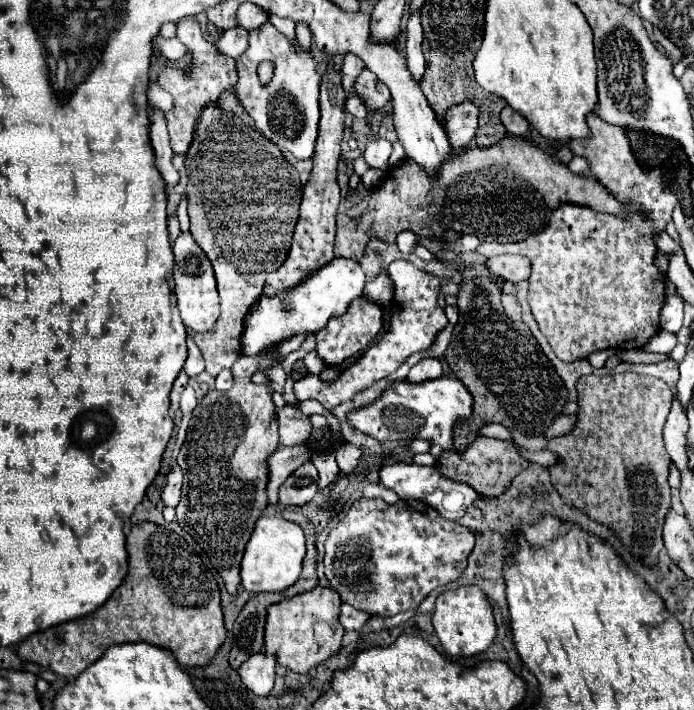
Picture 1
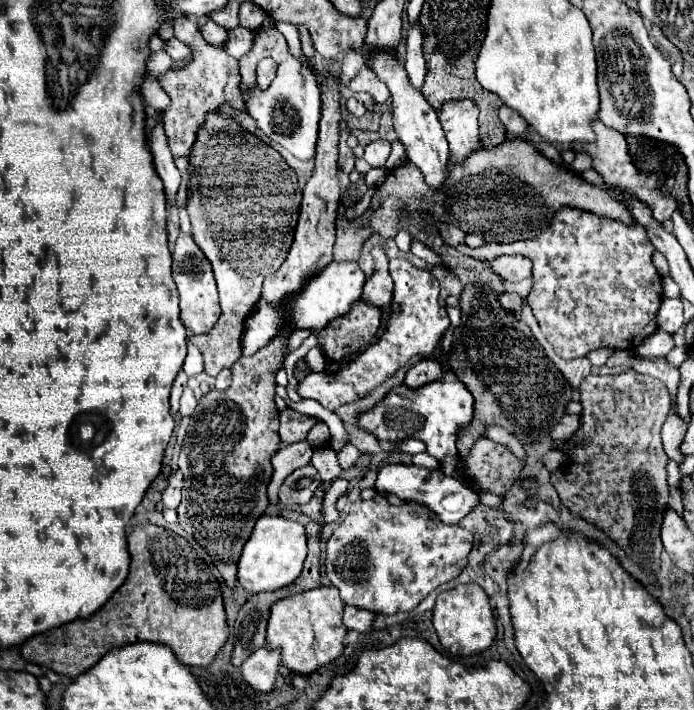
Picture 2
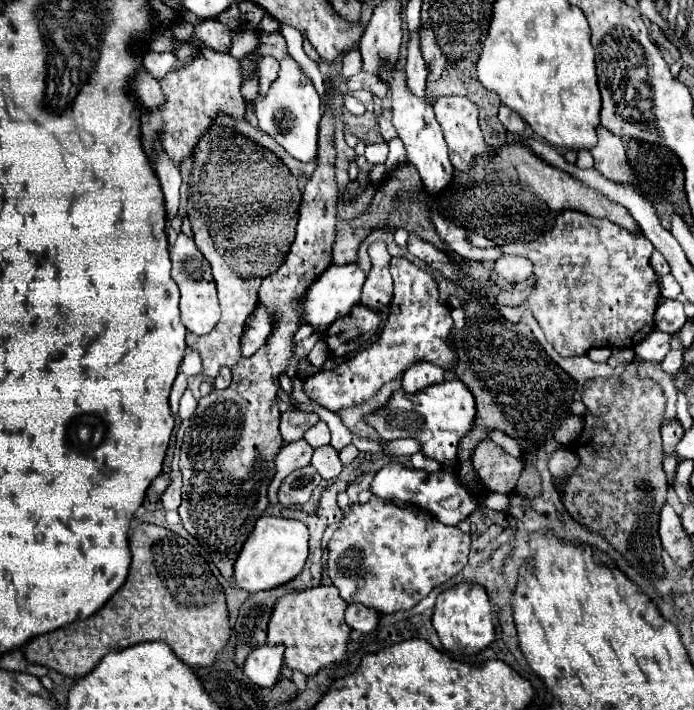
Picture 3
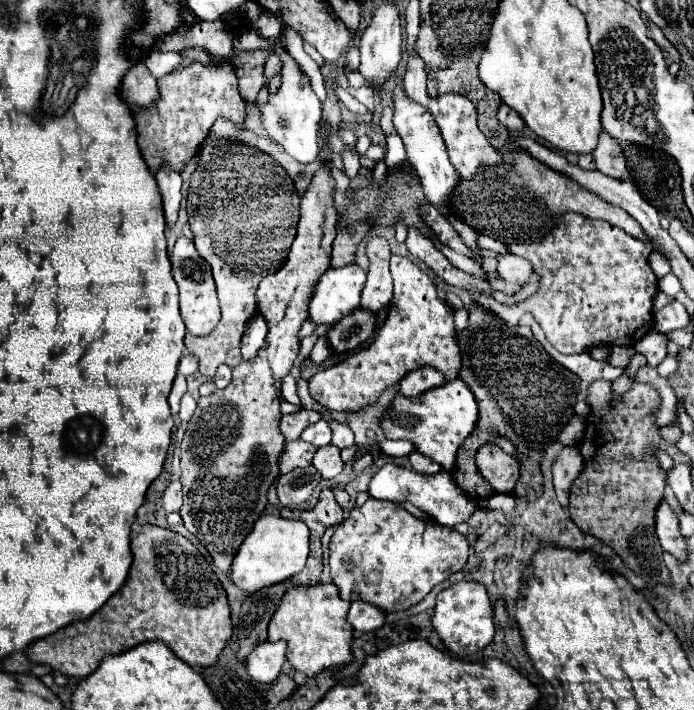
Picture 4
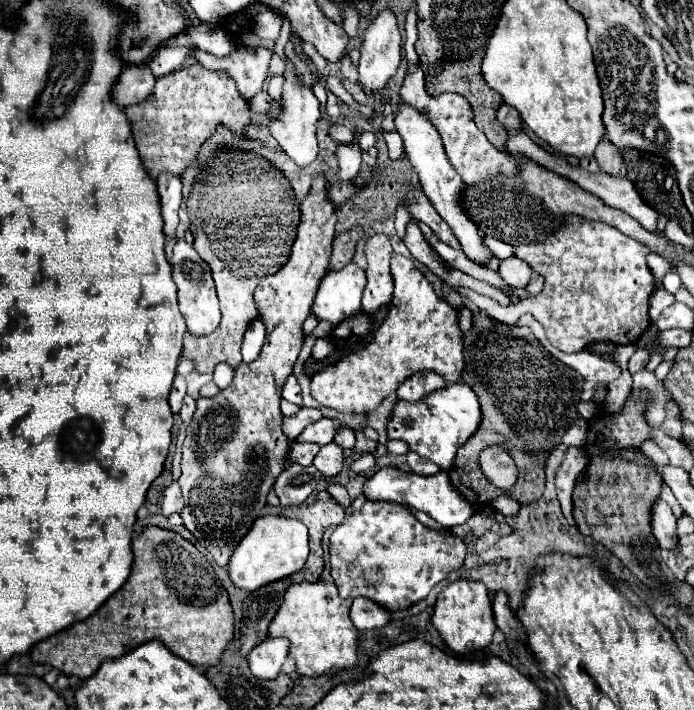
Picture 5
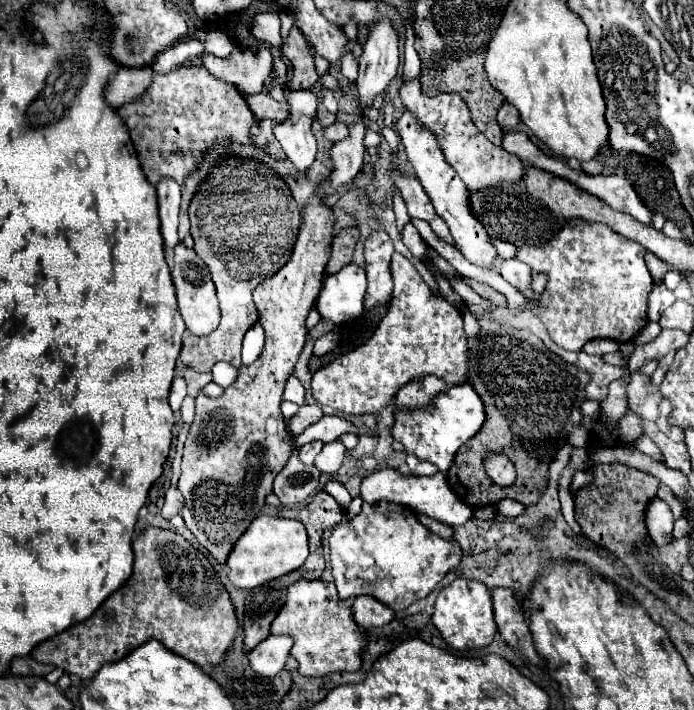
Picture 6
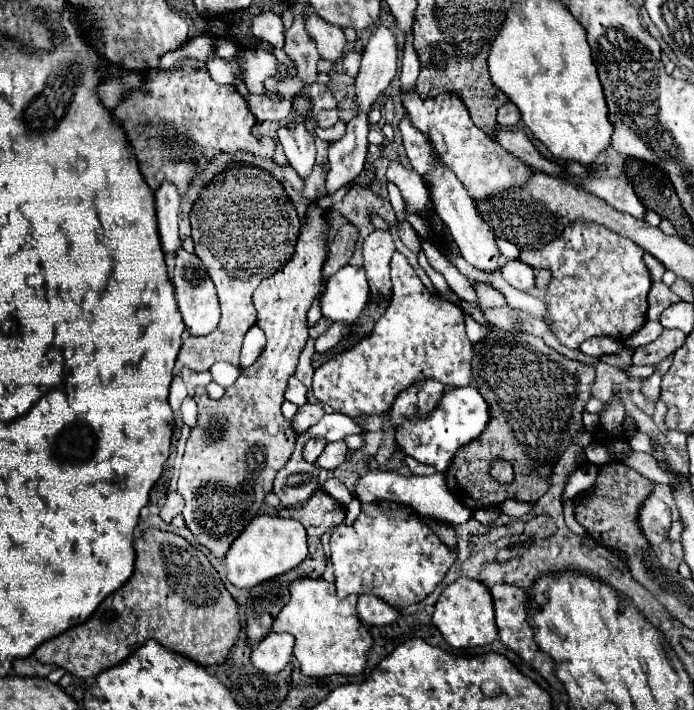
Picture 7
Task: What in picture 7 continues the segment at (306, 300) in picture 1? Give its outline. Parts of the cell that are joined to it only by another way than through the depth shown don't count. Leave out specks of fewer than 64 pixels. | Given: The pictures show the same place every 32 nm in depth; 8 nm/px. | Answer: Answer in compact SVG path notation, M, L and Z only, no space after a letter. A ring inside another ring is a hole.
M344 266L324 282L320 310L332 322L354 322L368 302L368 280L364 268ZM252 326L246 336L244 336L244 346L242 346L242 356L240 356L240 366L250 366L262 352L264 348L264 332L260 326Z

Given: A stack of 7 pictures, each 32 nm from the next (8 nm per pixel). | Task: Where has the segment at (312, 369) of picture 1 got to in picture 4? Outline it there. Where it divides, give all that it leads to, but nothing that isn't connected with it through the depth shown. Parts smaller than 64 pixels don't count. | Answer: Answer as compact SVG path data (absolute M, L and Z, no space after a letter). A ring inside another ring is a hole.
M318 338L318 342L316 342L316 346L312 348L312 352L310 352L310 360L314 362L314 364L322 364L328 356L330 356L330 348L328 348L328 340L326 338Z

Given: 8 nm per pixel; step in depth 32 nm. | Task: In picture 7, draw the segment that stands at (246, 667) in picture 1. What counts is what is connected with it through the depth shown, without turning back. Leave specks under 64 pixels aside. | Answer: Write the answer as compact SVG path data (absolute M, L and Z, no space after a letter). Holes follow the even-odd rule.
M270 632L254 650L252 650L252 664L256 670L264 674L278 674L288 666L292 658L294 640L290 634L274 634Z

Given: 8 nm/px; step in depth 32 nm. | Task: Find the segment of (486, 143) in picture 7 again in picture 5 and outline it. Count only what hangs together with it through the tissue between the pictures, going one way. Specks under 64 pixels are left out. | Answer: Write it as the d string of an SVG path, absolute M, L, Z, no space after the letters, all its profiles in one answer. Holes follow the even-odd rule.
M420 64L416 66L414 72L408 72L404 78L404 84L400 88L400 96L404 102L410 102L416 108L422 108L424 114L428 114L428 120L432 120L432 124L436 124L448 160L450 164L456 168L456 172L462 176L462 180L466 180L466 184L480 184L486 180L496 178L498 174L504 172L504 176L514 176L516 174L516 158L508 156L504 150L494 148L488 138L478 130L478 126L474 124L474 112L470 102L460 96L460 94L440 94L440 96L428 96L424 92L424 72L420 70Z

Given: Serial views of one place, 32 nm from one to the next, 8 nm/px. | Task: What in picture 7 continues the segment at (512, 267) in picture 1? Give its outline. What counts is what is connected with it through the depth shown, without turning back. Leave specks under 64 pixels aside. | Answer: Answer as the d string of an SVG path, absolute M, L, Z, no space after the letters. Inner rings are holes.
M510 260L510 262L506 262L506 264L500 268L500 272L502 272L502 278L504 278L508 284L512 284L514 288L518 288L518 290L522 290L522 292L528 292L528 290L534 288L534 270L532 270L528 264L520 262L520 260Z

